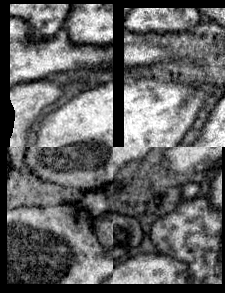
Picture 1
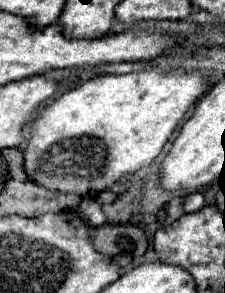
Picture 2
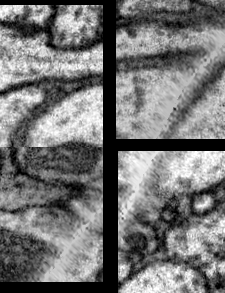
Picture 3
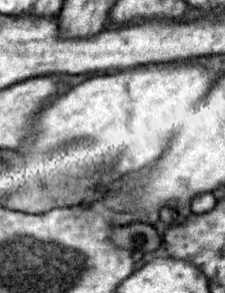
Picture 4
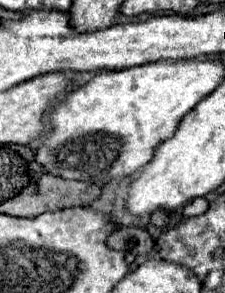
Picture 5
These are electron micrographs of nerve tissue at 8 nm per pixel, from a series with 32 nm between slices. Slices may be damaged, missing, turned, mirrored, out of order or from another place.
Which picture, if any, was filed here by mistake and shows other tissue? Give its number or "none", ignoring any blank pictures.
none

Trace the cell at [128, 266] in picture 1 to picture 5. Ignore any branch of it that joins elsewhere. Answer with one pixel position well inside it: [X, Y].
[159, 289]

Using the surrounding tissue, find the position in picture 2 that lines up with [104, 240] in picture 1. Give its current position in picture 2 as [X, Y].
[98, 249]

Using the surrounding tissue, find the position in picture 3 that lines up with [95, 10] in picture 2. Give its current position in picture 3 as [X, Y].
[81, 20]

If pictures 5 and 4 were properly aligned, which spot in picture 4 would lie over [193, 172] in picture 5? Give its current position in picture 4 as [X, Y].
[201, 169]

